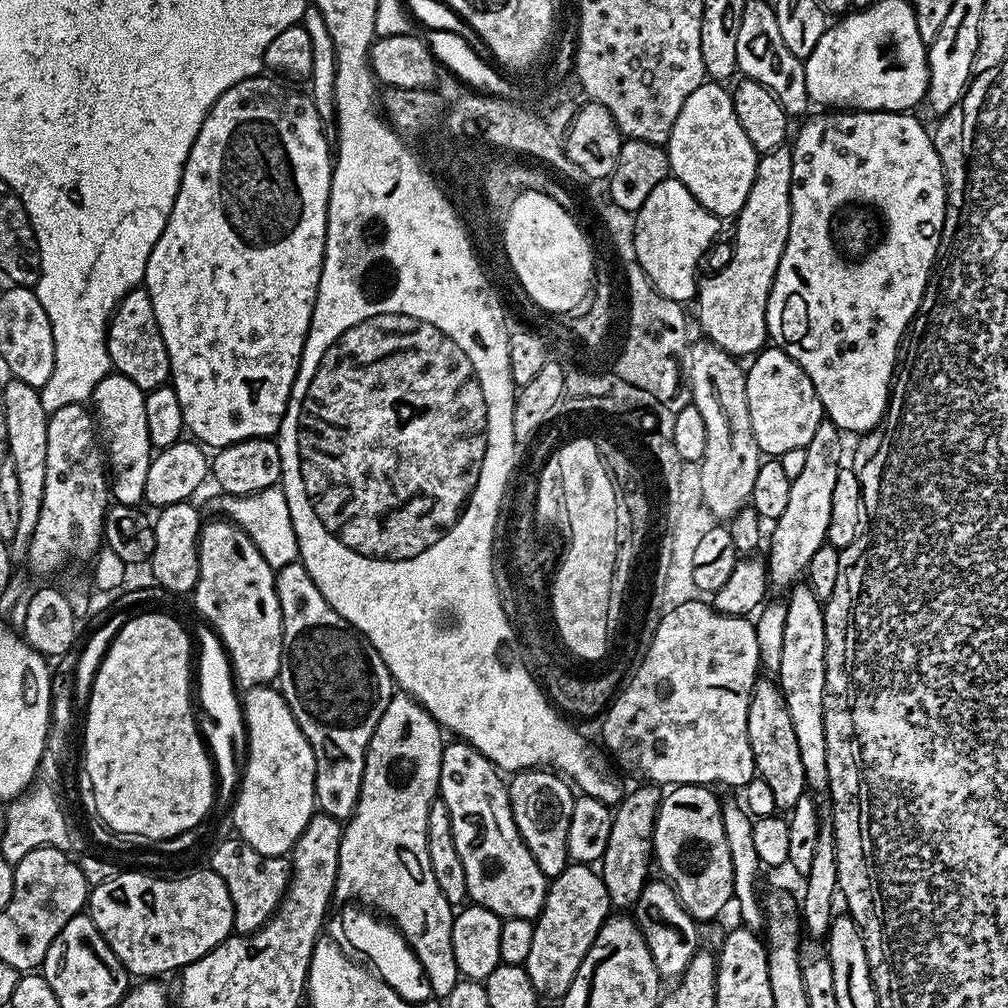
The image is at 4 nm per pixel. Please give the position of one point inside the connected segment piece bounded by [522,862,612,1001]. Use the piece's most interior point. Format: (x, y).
(576, 906)

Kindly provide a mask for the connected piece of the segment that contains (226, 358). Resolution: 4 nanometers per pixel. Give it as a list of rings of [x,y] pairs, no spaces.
[[[261,74],[230,86],[230,90],[226,90],[226,94],[222,94],[222,98],[214,102],[198,130],[198,138],[194,138],[194,146],[184,163],[178,194],[174,198],[166,230],[162,230],[162,238],[158,238],[144,271],[143,287],[148,289],[150,302],[154,306],[154,318],[158,318],[158,330],[162,330],[162,342],[166,342],[172,367],[170,386],[178,394],[184,427],[189,433],[193,432],[191,435],[201,445],[212,450],[243,440],[272,438],[279,433],[280,423],[288,410],[288,399],[292,397],[294,378],[316,305],[328,233],[328,199],[334,156],[330,151],[330,140],[324,137],[325,121],[318,114],[311,95],[304,93],[303,96],[292,88],[295,87],[271,75]]]

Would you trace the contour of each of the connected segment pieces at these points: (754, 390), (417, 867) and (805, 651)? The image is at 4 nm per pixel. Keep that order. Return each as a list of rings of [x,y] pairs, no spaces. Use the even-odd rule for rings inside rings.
[[[775,346],[755,353],[752,362],[746,368],[746,402],[750,410],[750,426],[761,453],[768,458],[779,458],[786,454],[786,450],[804,448],[810,438],[814,438],[814,430],[818,430],[820,421],[825,419],[814,382],[810,382],[794,358]]]
[[[396,694],[393,695],[392,701],[386,706],[386,710],[382,714],[382,718],[378,718],[378,726],[374,730],[374,734],[370,738],[368,743],[368,749],[366,750],[366,766],[362,770],[362,786],[360,787],[360,797],[356,803],[356,811],[352,813],[352,816],[348,821],[343,825],[342,835],[340,837],[340,853],[338,854],[338,878],[336,879],[336,894],[335,899],[337,901],[342,900],[341,902],[359,902],[361,905],[367,906],[369,909],[375,910],[381,917],[387,918],[395,925],[397,931],[404,936],[406,942],[411,946],[414,954],[418,958],[418,962],[421,963],[422,968],[424,969],[425,976],[429,980],[429,984],[432,987],[432,995],[436,998],[443,998],[450,994],[450,990],[454,990],[458,979],[458,973],[456,971],[456,963],[454,962],[454,946],[452,945],[452,918],[454,915],[453,905],[448,903],[448,900],[442,894],[442,890],[438,890],[438,881],[434,879],[434,870],[430,870],[430,854],[428,853],[428,843],[426,842],[426,818],[428,817],[428,806],[432,803],[433,800],[437,799],[439,790],[440,790],[440,767],[442,766],[442,754],[444,753],[444,745],[446,743],[445,737],[440,737],[442,735],[442,729],[439,724],[437,724],[436,719],[431,716],[424,709],[421,704],[415,700],[413,696],[407,694]]]
[[[798,582],[789,591],[786,606],[785,641],[782,644],[782,658],[779,660],[779,670],[776,680],[786,704],[790,710],[790,720],[794,725],[794,734],[797,735],[798,750],[801,751],[803,769],[806,770],[807,787],[812,791],[825,793],[829,784],[828,755],[826,754],[825,738],[825,626],[828,618],[824,616],[823,603],[814,594],[811,585],[806,582]]]

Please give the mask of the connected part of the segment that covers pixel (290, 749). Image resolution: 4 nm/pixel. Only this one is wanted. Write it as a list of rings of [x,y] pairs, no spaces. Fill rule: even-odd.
[[[272,686],[249,688],[242,696],[242,719],[246,725],[246,749],[248,765],[242,768],[242,779],[238,784],[236,805],[232,808],[232,820],[236,823],[239,839],[245,840],[254,850],[271,856],[288,856],[298,842],[306,822],[317,811],[316,806],[316,763],[314,750],[306,742],[306,734],[298,726],[284,695]]]

